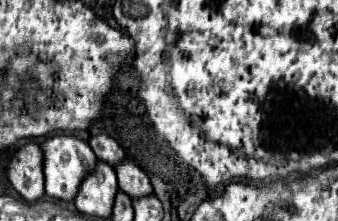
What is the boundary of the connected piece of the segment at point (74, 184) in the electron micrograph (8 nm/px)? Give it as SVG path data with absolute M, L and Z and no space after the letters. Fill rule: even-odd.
M58 134L48 138L44 144L44 174L46 174L46 194L50 198L62 200L62 202L72 202L76 198L76 192L82 184L82 180L96 168L98 158L94 156L92 148L82 142L76 136L66 136L66 134Z

